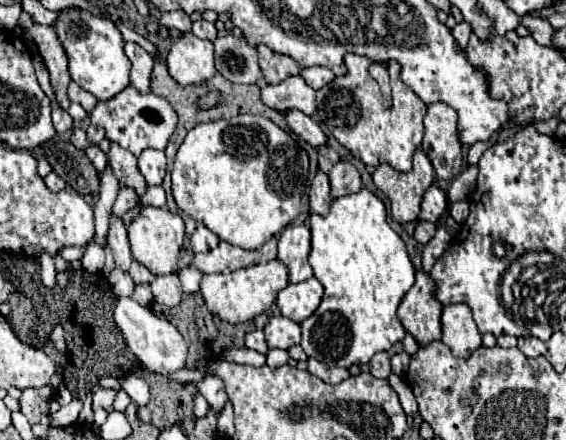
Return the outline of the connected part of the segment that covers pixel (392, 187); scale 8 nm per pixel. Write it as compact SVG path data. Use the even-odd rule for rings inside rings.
M422 148L416 150L414 164L408 174L396 172L388 164L380 164L372 174L376 188L384 192L390 200L390 214L392 220L398 224L418 220L422 196L426 188L434 182L434 178L434 168Z

